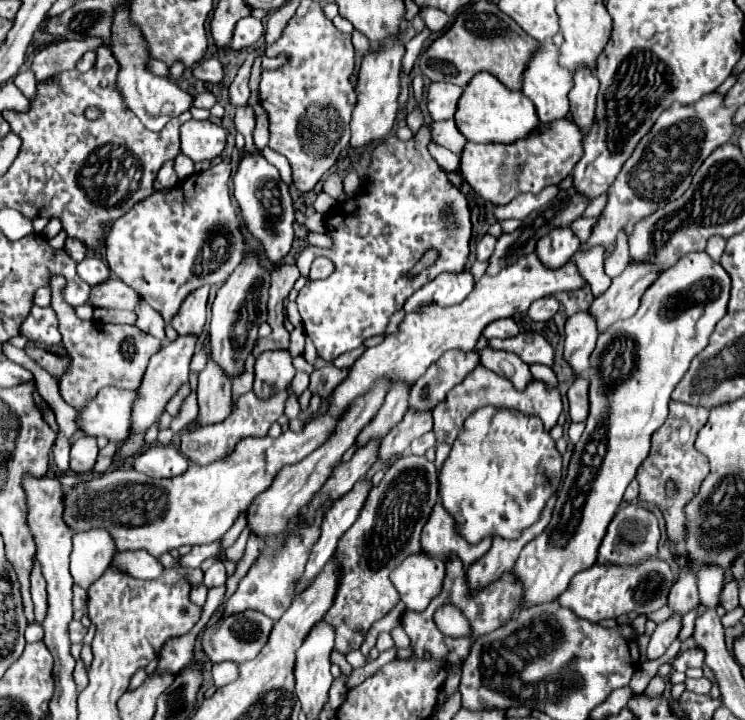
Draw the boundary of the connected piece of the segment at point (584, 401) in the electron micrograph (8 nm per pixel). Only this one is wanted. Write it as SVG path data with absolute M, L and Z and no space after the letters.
M576 378L568 390L568 404L570 404L570 418L572 422L584 422L588 418L588 386L590 382L584 378Z

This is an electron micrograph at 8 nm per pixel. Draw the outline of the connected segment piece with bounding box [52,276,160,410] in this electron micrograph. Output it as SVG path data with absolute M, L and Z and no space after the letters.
M54 276L52 280L52 310L58 318L58 330L62 334L60 346L64 348L66 356L70 356L70 364L58 382L58 390L62 398L78 410L90 394L98 392L100 388L114 386L134 390L142 380L146 370L146 362L150 356L160 350L160 340L138 330L138 326L130 324L102 324L102 322L86 322L74 314L72 306L66 306L62 298L64 278Z

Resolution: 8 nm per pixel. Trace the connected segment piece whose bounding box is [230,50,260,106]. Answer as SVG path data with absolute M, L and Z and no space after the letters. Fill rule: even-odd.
M252 50L252 52L248 54L248 58L244 60L244 64L240 66L234 82L230 84L230 102L232 102L232 106L240 106L240 104L246 104L246 102L248 102L248 96L250 96L248 78L250 78L252 64L256 62L258 56L260 56L260 50Z

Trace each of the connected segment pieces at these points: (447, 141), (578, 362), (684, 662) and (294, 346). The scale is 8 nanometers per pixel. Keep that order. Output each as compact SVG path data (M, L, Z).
M432 122L432 140L456 154L462 152L464 144L468 142L462 132L456 128L456 122Z
M578 312L568 318L564 360L570 364L574 376L582 376L586 374L586 370L590 370L590 354L596 346L596 338L596 322L588 316L588 312Z
M690 648L690 650L684 650L680 652L676 658L674 658L674 670L678 672L684 672L686 668L702 668L704 664L704 654L702 654L702 648Z
M294 328L292 332L290 332L290 348L288 348L288 352L292 354L292 356L298 356L298 354L302 354L302 350L304 350L304 330L302 328Z

